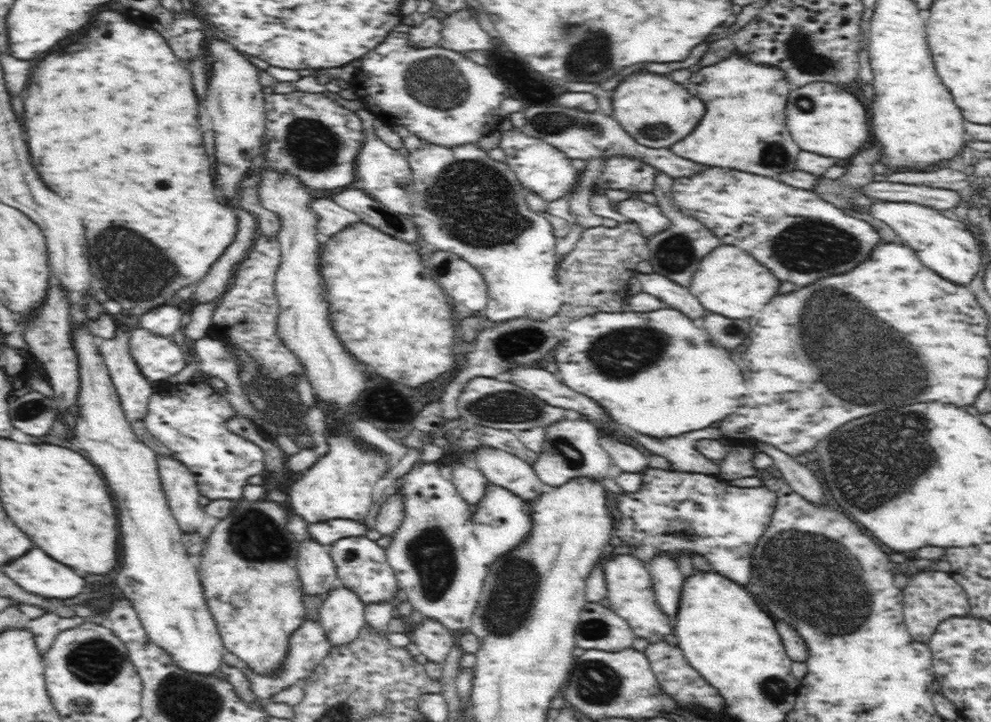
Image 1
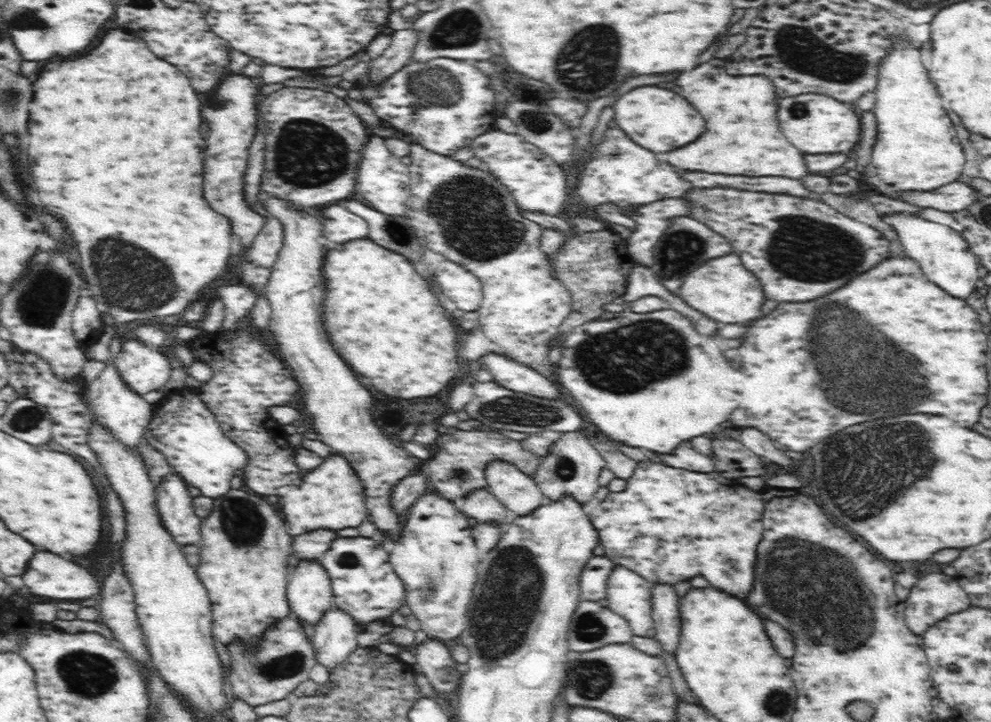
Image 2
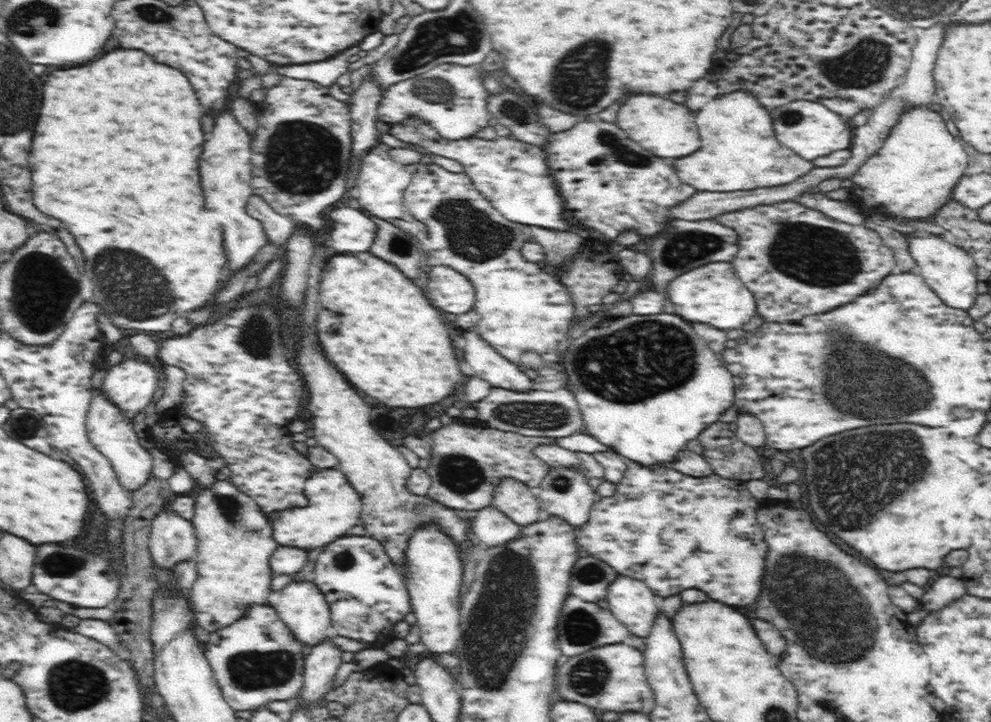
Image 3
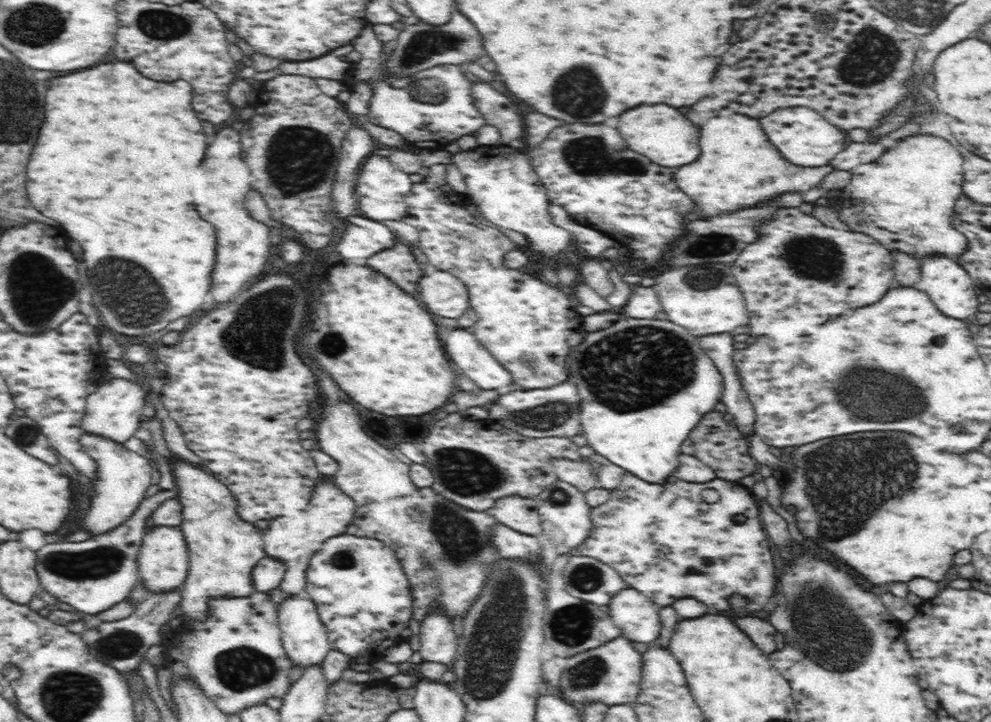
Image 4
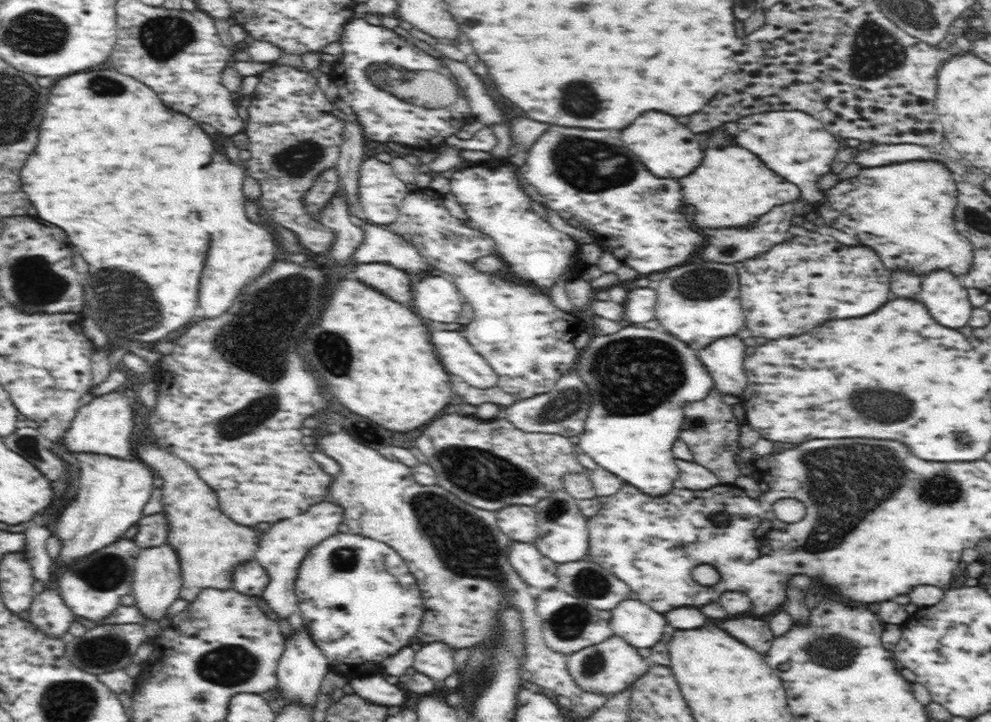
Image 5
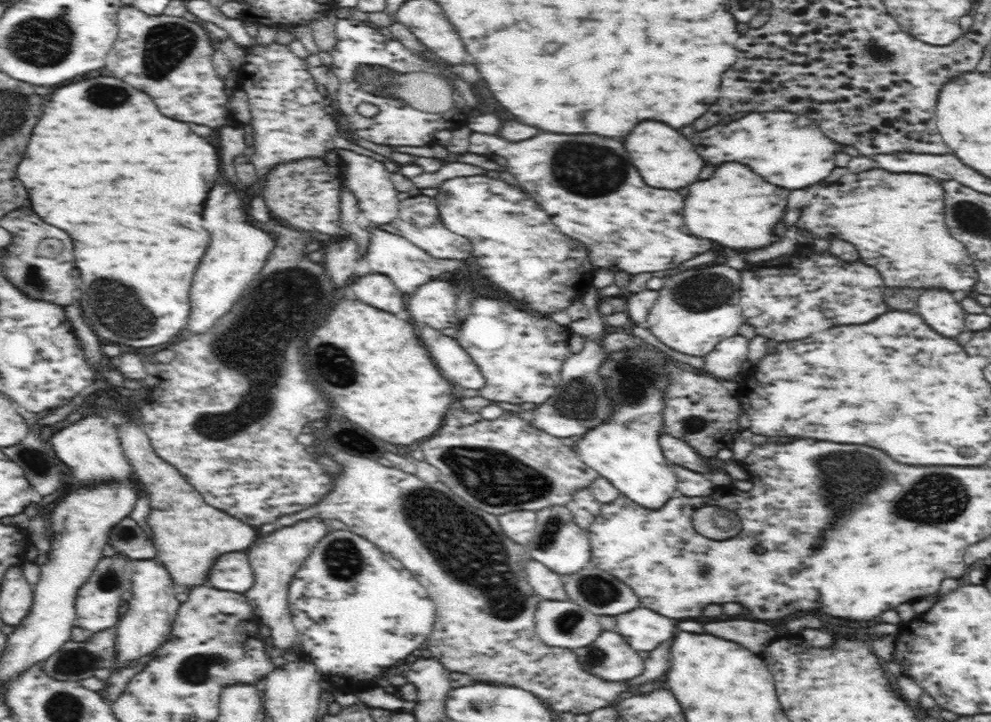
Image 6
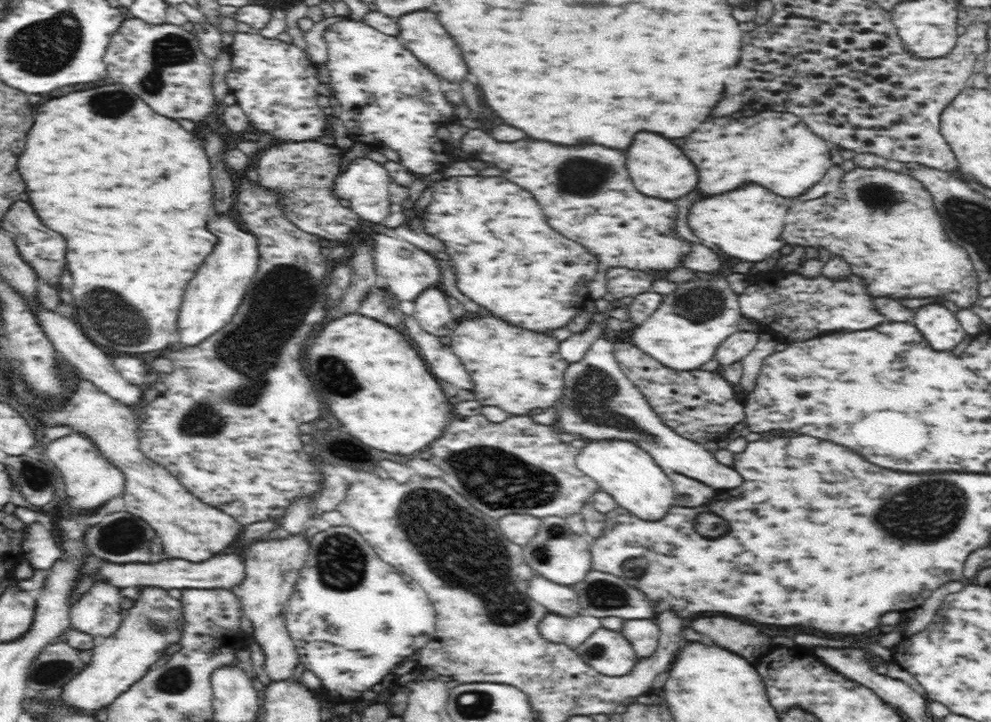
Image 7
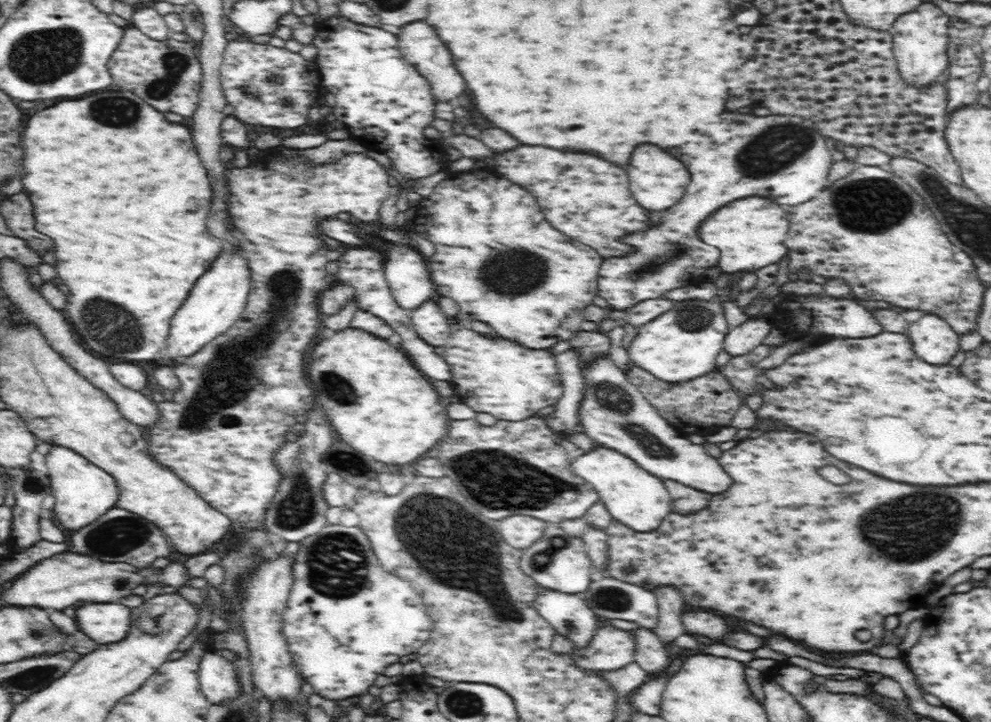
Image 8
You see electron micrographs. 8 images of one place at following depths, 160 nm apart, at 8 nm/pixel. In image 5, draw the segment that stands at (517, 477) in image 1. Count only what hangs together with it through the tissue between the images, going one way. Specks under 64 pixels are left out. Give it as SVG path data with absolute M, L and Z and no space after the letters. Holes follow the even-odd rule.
M508 505L497 511L497 525L513 541L532 543L538 536L538 517L531 506Z

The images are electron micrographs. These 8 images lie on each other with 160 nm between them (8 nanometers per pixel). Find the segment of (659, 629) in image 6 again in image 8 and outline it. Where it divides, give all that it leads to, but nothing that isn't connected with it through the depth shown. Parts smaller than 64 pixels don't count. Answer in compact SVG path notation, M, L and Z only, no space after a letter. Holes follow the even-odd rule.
M640 627L631 633L637 646L635 662L649 674L649 677L661 673L669 664L669 647L650 629Z

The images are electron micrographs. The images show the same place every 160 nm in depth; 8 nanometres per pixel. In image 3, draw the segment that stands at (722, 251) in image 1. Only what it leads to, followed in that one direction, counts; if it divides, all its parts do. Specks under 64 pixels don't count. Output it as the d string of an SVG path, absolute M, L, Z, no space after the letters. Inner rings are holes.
M712 262L694 268L666 286L666 298L672 300L676 314L688 322L704 322L720 330L740 328L754 318L755 299L734 270L731 262Z

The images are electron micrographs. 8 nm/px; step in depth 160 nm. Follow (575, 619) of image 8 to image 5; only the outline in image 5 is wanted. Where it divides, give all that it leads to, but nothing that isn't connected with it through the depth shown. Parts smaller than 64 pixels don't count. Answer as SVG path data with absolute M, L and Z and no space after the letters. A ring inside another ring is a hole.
M513 541L510 564L526 584L536 589L558 589L560 586L555 562L542 556L533 542Z

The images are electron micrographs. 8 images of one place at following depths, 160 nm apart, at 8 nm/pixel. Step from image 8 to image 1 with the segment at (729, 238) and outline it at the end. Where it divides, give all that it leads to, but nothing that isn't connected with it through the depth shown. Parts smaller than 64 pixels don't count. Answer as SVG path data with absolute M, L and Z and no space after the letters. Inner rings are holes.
M738 51L714 66L730 70L698 70L688 84L684 84L692 96L704 102L706 114L694 132L675 142L670 150L699 165L736 169L765 177L776 178L781 172L796 170L801 150L792 140L784 118L790 88L786 86L782 69L751 64Z

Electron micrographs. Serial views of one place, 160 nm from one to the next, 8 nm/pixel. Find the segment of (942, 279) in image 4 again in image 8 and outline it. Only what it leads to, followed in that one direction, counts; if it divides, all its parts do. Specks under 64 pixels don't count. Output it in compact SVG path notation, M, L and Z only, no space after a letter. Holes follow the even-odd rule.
M924 314L912 322L908 336L914 344L914 352L930 364L948 364L960 350L958 333L936 314Z

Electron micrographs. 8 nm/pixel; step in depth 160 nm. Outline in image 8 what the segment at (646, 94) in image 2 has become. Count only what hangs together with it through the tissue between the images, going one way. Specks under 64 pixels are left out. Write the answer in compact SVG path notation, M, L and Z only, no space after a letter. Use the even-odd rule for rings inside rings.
M642 144L638 146L638 150L634 150L634 158L630 158L630 166L628 166L628 178L630 178L630 190L638 200L638 204L654 214L674 206L682 198L690 182L690 174L686 174L686 166L682 166L678 158L650 144Z

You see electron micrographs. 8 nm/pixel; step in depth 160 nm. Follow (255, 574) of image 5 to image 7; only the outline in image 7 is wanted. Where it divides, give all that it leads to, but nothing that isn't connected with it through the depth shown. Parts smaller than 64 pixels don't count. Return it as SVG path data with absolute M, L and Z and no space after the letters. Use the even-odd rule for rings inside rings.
M217 553L212 558L206 560L206 562L184 562L181 558L170 558L160 562L160 564L146 564L144 562L128 562L128 563L110 563L106 564L106 560L99 559L94 560L94 556L86 556L82 560L84 565L84 572L82 576L86 574L92 574L92 572L98 572L98 578L102 582L96 582L96 584L102 584L103 580L108 580L106 584L114 585L114 588L128 588L128 586L134 586L138 588L145 588L145 586L158 587L160 589L178 588L180 590L187 588L199 588L199 589L226 589L230 591L232 586L238 586L243 580L243 575L246 574L246 565L243 564L243 560L238 553Z

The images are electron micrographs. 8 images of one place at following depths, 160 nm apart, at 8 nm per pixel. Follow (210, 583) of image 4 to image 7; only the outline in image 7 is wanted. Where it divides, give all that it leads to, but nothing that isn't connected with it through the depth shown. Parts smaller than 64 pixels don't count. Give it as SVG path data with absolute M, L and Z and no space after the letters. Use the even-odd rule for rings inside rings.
M78 378L76 390L72 392L72 396L66 404L48 408L46 412L34 412L34 416L38 416L38 420L42 424L50 424L50 426L68 424L68 426L72 426L76 433L80 433L82 437L90 440L91 444L94 444L94 448L98 449L98 452L102 453L102 456L106 457L110 464L122 471L125 478L125 489L123 490L125 510L138 516L155 530L156 540L161 542L163 552L168 554L169 559L181 558L188 560L188 562L204 562L217 553L224 552L226 548L230 548L234 544L234 540L238 540L243 526L224 511L196 498L166 467L151 461L140 450L139 420L136 420L135 412L136 410L108 396L88 380Z

